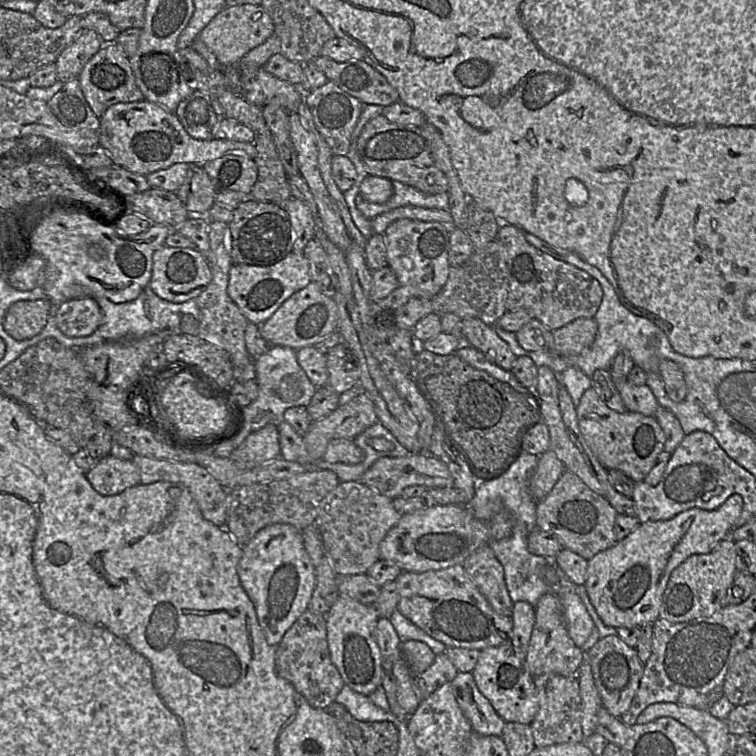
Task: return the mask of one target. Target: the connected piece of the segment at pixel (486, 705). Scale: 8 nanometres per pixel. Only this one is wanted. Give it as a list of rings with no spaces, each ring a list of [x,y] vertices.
[[[458,672],[451,682],[456,701],[474,733],[500,736],[505,721],[479,691],[471,672]]]

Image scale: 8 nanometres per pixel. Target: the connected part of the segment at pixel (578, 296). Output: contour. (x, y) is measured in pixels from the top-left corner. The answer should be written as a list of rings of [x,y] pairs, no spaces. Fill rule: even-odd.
[[[505,225],[499,228],[496,237],[506,251],[509,271],[507,311],[526,309],[551,331],[579,318],[593,318],[603,298],[599,281],[584,270],[537,249],[527,241],[524,233],[517,226]]]

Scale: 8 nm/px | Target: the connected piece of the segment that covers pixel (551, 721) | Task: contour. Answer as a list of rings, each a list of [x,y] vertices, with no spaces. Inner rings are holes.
[[[544,674],[533,677],[533,682],[539,699],[539,710],[529,724],[532,729],[535,748],[544,748],[562,743],[583,742],[583,709],[577,678]]]

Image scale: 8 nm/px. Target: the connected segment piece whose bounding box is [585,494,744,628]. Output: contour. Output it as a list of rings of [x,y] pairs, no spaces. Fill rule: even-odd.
[[[739,494],[731,495],[719,508],[691,508],[664,521],[641,523],[624,539],[588,560],[585,587],[597,614],[607,626],[641,627],[652,625],[659,618],[662,595],[672,571],[695,554],[711,552],[722,540],[730,537],[734,523],[744,506]]]

